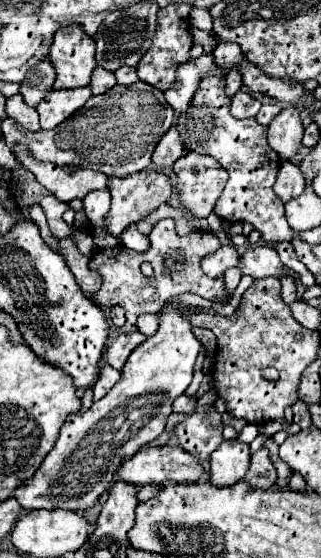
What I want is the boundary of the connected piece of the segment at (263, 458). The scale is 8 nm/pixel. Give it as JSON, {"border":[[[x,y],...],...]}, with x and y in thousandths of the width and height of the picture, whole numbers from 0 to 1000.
{"border":[[[829,801],[785,812],[785,830],[779,830],[779,841],[773,841],[760,862],[779,866],[785,873],[822,873],[822,876],[847,873],[860,866],[860,841],[841,826]]]}

